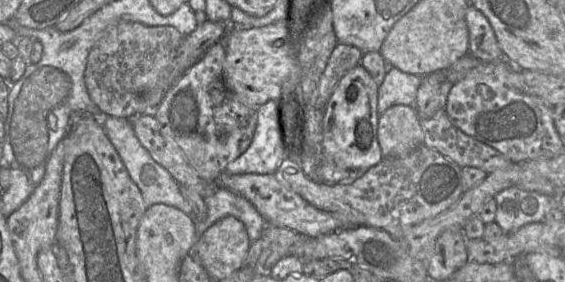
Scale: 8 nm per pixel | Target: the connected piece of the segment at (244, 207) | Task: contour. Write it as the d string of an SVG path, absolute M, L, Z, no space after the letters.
M216 188L212 194L205 197L205 205L204 220L194 221L198 236L225 217L234 217L243 223L251 242L261 236L262 230L267 225L264 218L248 200L227 189Z

